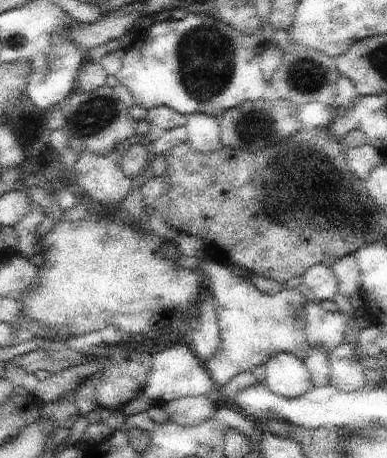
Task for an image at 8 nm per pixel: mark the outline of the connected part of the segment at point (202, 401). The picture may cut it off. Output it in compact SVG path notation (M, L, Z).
M184 396L159 406L166 411L170 422L181 426L195 426L212 417L218 405L219 403L208 399L208 396Z

